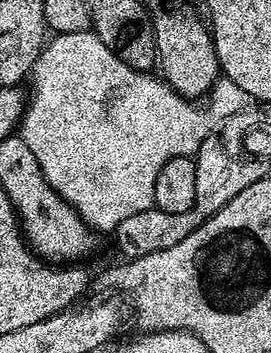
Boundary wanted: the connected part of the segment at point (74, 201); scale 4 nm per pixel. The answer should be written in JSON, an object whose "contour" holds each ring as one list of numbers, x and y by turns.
{"contour":[[92,30,56,34,33,64,31,80,32,94,30,90,18,137,26,140,26,148,34,152,34,160,38,160,38,168,42,168,42,176,50,188,54,188,59,198,69,202,80,214,80,219,96,232,114,232,122,220,153,209,154,184,158,172,162,172,162,164,171,158,195,155,209,132,224,119,245,113,250,105,248,94,242,92,234,80,223,76,217,78,203,104,183,98,163,77,130,68,130,64,102,44]]}

